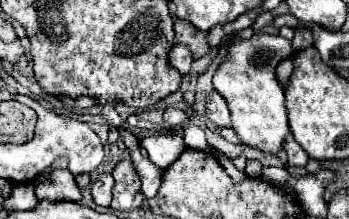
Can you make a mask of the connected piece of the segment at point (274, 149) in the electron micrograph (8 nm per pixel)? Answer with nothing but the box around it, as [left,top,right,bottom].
[214,33,292,155]

